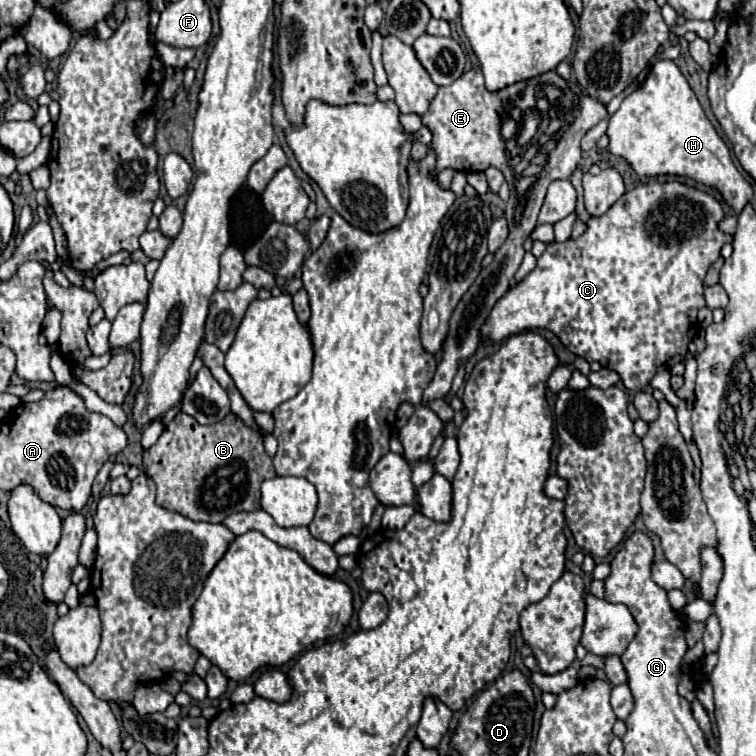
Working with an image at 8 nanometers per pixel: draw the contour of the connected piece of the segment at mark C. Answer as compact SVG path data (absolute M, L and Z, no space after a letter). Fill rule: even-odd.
M650 182L650 184L636 186L632 192L626 192L624 196L620 196L620 200L616 200L604 216L590 218L588 224L586 224L588 226L586 232L578 240L566 240L562 244L552 242L552 244L546 246L544 254L538 258L536 270L532 270L520 284L516 284L514 288L510 288L506 292L506 296L502 296L496 302L490 318L486 320L486 326L482 326L482 338L484 338L484 342L500 342L500 340L508 338L510 334L518 334L518 332L522 332L526 328L548 328L576 356L582 356L588 362L594 362L596 360L604 368L610 368L610 370L618 372L620 378L622 378L622 382L624 382L624 386L628 390L636 390L636 392L642 390L644 386L650 384L650 380L654 378L654 374L658 370L668 370L672 366L674 356L676 356L676 362L682 362L682 358L688 352L690 340L696 336L696 326L698 326L696 314L704 306L702 280L706 276L706 270L714 264L714 260L720 258L720 248L724 246L724 242L732 242L732 236L726 236L726 234L722 234L718 230L718 222L722 218L724 218L722 206L720 206L720 202L714 196L710 196L706 192L700 192L696 188L690 188L686 184L680 184L680 182L666 182L666 184Z

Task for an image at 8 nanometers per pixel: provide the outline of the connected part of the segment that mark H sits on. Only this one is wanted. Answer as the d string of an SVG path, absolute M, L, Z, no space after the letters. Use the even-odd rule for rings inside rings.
M672 60L654 64L646 80L624 98L606 130L612 156L624 158L640 176L686 176L716 188L736 212L752 200L752 186L730 158L730 150L706 118L688 80Z

